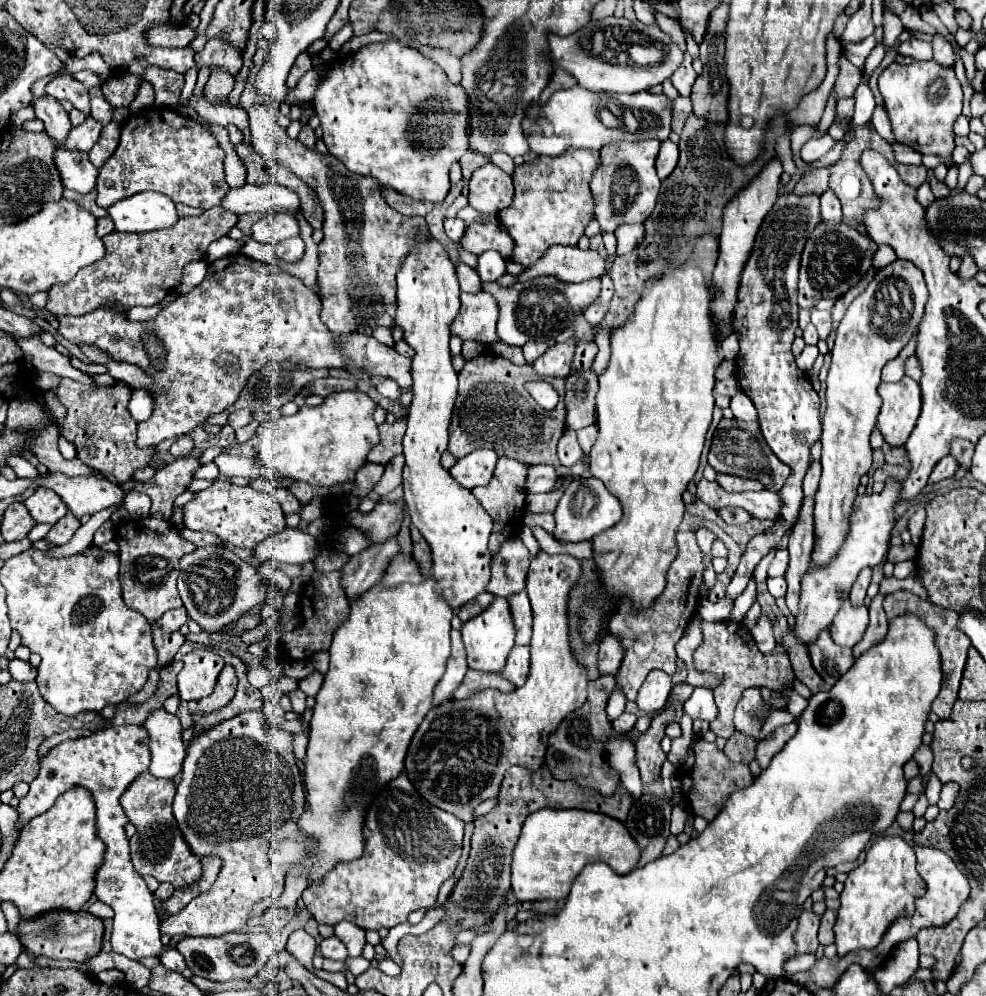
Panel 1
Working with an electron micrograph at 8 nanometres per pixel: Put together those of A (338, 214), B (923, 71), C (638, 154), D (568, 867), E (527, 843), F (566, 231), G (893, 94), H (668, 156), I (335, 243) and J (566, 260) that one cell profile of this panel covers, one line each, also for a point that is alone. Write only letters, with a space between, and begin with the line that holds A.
A I
B G
C
D E
F
H
J

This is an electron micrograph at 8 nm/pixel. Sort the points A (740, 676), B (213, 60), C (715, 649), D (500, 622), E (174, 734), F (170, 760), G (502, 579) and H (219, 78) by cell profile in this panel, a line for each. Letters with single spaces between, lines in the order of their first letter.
A C
B
D
E F
G
H

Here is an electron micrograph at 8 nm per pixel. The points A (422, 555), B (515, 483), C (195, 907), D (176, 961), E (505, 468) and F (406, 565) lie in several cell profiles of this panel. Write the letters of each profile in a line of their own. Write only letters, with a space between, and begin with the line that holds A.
A
B E
C
D
F

